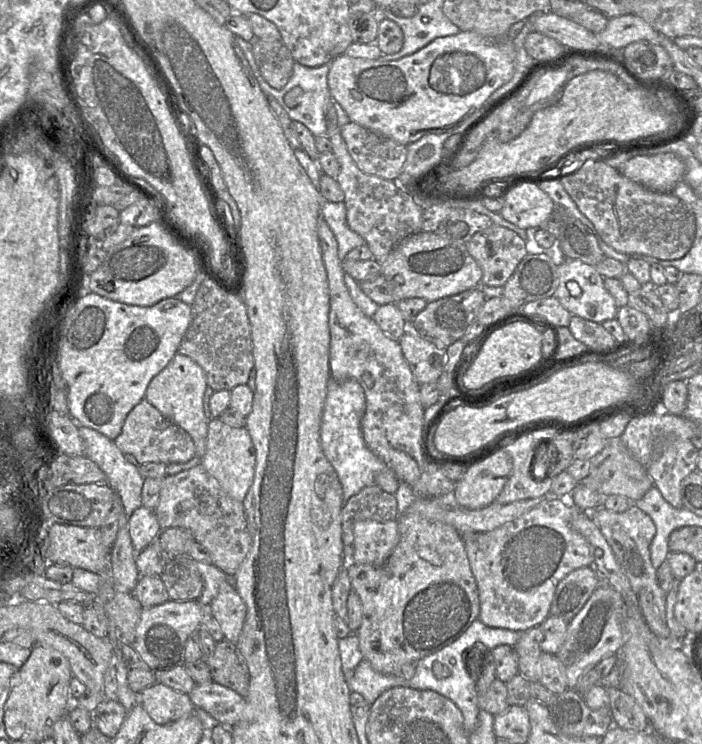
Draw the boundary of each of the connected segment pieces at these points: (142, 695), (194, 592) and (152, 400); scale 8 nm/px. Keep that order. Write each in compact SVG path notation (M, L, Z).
M159 682L146 687L137 694L138 704L142 705L158 725L165 725L195 713L195 706L188 694Z
M188 554L171 559L160 576L170 600L198 601L204 587L196 561Z
M176 353L168 365L151 379L145 392L145 399L151 405L190 435L198 457L203 457L206 452L209 420L204 414L203 399L207 386L202 368L190 357Z

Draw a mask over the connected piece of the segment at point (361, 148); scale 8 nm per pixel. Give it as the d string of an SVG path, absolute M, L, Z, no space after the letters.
M352 121L341 127L341 135L362 172L397 181L407 157L405 145Z

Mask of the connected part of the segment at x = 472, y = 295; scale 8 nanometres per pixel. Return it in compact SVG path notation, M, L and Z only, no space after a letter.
M480 287L466 290L460 294L428 302L426 307L408 323L411 330L444 348L449 347L465 334L469 325L476 320L477 314L487 297Z

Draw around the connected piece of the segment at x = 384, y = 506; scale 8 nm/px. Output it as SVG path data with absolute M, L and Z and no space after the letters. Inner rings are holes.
M377 485L365 487L352 496L342 509L341 539L344 546L354 541L353 526L358 521L386 522L398 519L397 500Z

